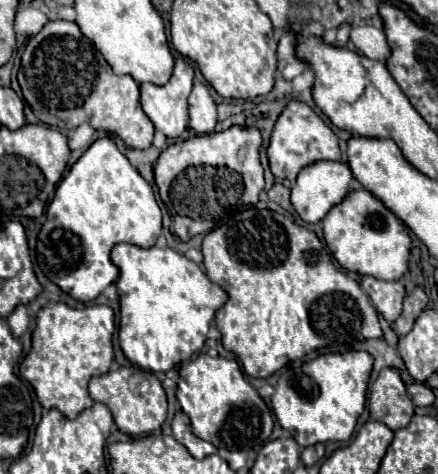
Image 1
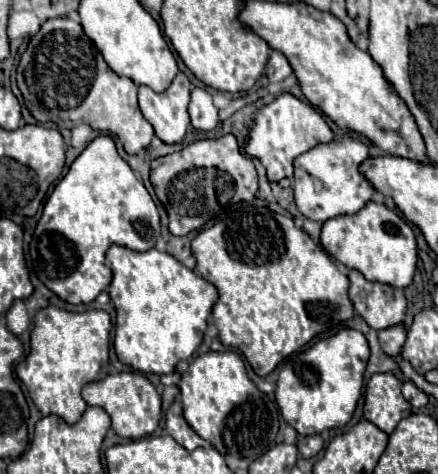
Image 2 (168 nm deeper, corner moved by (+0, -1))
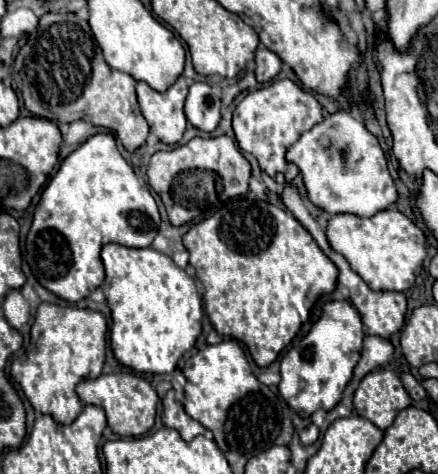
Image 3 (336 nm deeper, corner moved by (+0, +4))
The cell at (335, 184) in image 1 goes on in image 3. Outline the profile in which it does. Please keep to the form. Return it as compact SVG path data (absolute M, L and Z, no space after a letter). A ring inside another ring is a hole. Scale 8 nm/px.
M346 110L328 114L322 122L304 132L302 138L288 150L288 160L300 168L310 202L324 208L328 214L350 212L368 218L398 200L380 142L366 130L364 122L356 120ZM340 150L344 156L340 156Z

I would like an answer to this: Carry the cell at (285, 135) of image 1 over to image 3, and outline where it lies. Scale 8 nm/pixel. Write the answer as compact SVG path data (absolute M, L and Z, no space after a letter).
M282 78L282 80L274 80L266 88L248 92L234 108L232 128L238 146L244 152L254 154L260 168L268 176L276 176L278 172L282 172L290 182L298 176L298 166L286 162L286 152L292 144L298 142L298 138L308 128L312 128L312 124L318 124L320 120L322 120L322 106L318 104L318 100L308 90L300 88L296 82Z

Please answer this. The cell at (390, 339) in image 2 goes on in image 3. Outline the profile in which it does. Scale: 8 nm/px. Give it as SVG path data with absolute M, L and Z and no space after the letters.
M366 336L362 358L360 358L358 366L354 368L354 376L352 376L346 392L350 392L354 388L354 384L360 382L368 372L386 364L390 360L392 352L394 352L394 346L390 344L390 340L384 340L384 338L378 338L378 336Z

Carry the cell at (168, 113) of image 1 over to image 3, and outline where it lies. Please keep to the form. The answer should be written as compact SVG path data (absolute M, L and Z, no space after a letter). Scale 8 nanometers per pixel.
M180 76L166 92L156 92L146 82L138 82L136 94L140 110L150 126L150 132L156 134L166 144L180 142L186 130L184 116L184 100L188 94L186 78Z

